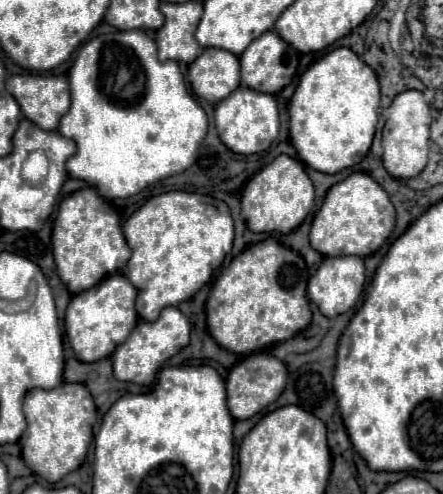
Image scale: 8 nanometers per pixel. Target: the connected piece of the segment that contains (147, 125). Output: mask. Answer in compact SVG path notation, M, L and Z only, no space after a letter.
M115 31L115 33L99 35L99 37L93 37L91 41L87 41L79 49L77 59L75 59L71 71L69 71L69 87L71 87L71 109L61 117L59 133L77 143L77 153L67 161L67 171L69 171L69 177L75 177L75 179L81 179L81 181L93 185L103 199L125 199L125 197L137 195L145 187L149 187L149 185L153 185L161 179L167 179L175 173L181 173L181 171L185 171L193 165L193 161L197 157L197 151L199 151L199 145L207 135L207 115L201 109L201 105L189 95L189 91L185 87L185 79L179 71L179 65L175 61L161 63L157 59L155 41L151 37L147 37L145 31Z

